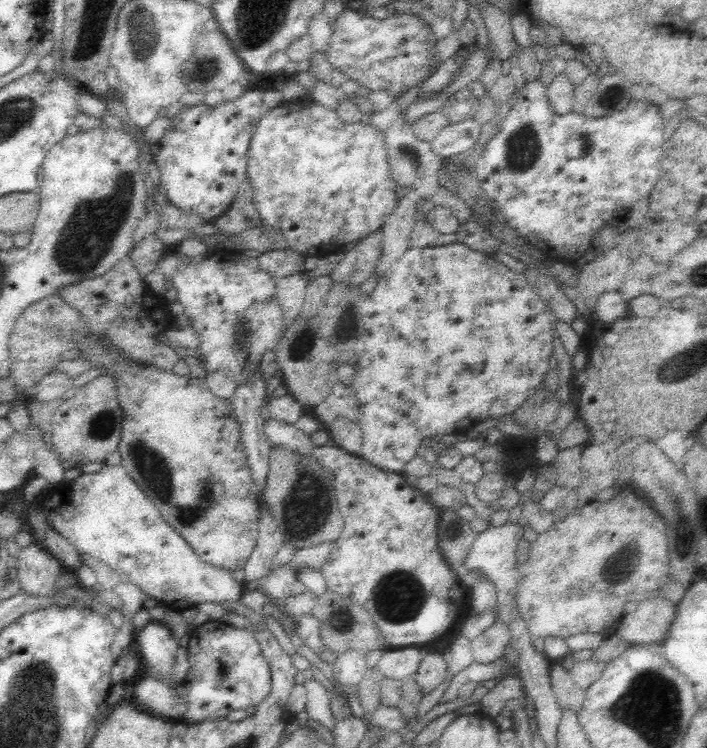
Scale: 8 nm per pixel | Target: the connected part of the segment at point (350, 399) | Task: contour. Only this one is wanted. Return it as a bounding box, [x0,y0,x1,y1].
[314,382,359,427]

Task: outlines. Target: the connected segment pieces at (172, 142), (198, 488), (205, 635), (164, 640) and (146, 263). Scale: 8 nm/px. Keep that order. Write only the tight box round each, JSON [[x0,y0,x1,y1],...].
[[149,88,265,222],[76,335,260,571],[183,618,272,724],[133,620,179,682],[130,232,167,278]]

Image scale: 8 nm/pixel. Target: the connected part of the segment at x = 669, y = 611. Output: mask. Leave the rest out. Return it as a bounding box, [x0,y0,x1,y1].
[616,597,676,645]

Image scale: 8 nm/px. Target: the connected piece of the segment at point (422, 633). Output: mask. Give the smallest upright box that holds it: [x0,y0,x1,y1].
[310,446,458,648]

